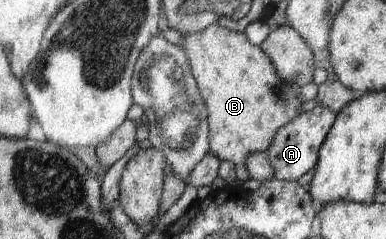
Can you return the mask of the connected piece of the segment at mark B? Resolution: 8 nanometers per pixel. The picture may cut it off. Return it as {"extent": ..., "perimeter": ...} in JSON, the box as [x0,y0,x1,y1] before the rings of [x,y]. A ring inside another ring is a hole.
{"extent":[180,22,303,165],"perimeter":[[[213,22],[205,30],[185,35],[180,47],[186,52],[200,97],[207,107],[209,151],[221,161],[245,165],[247,155],[254,152],[266,154],[276,132],[301,113],[298,110],[303,102],[298,98],[300,88],[281,80],[266,52],[260,46],[250,43],[246,34],[230,31],[219,26],[218,22]]]}

